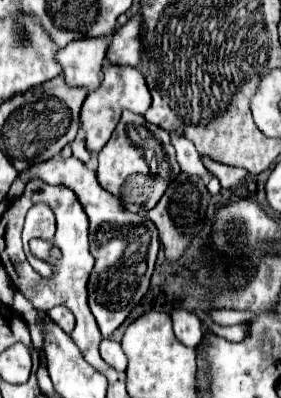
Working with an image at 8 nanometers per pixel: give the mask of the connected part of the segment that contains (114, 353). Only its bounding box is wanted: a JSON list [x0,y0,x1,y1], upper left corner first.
[100,340,126,370]

